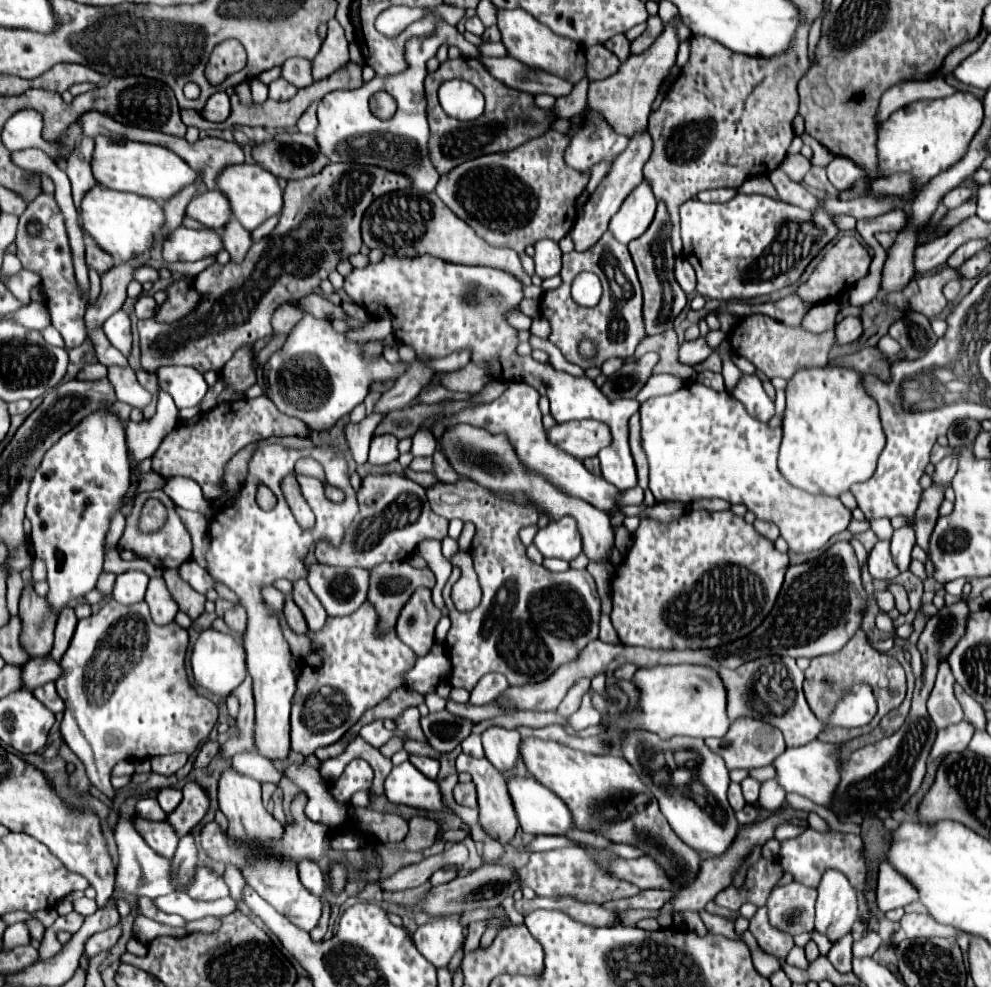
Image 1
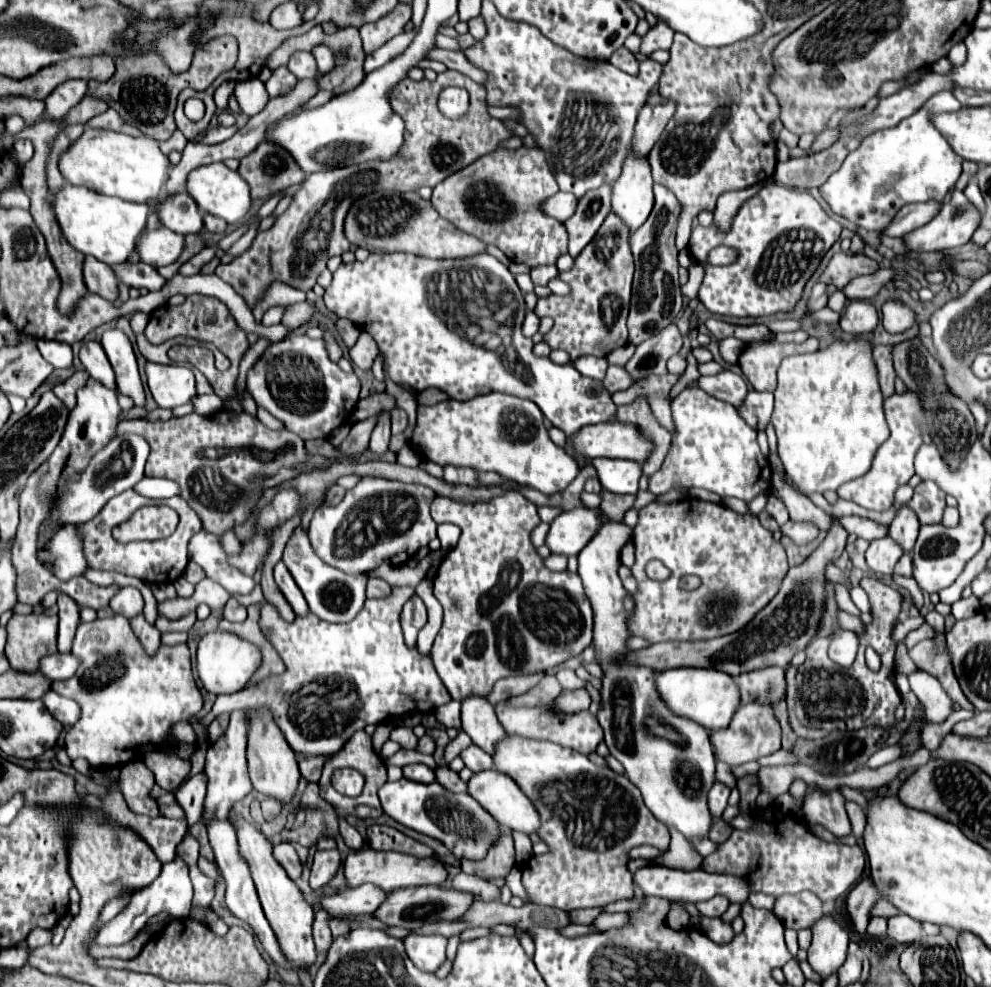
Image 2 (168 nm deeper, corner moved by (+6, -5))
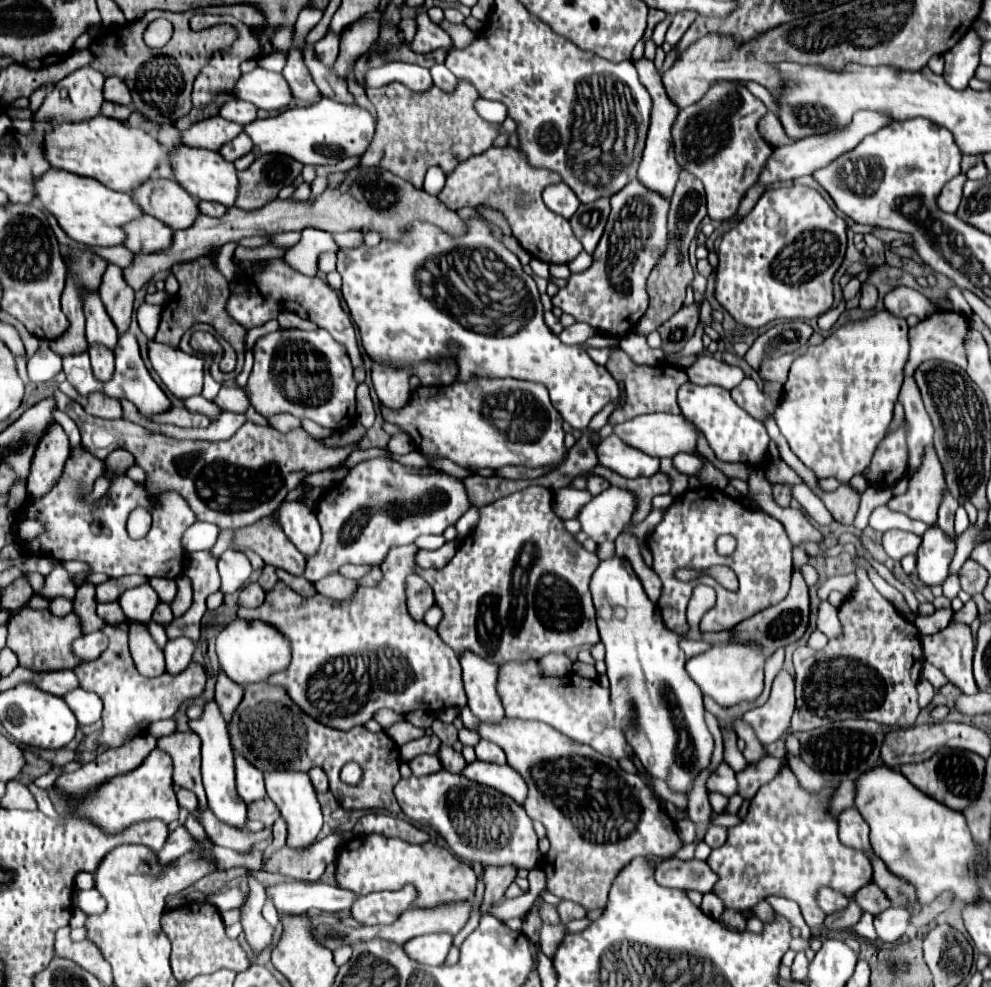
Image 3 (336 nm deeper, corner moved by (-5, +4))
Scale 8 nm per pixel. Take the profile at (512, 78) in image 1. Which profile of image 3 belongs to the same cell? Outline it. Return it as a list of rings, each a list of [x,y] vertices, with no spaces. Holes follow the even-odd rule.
[[[422,10],[418,12],[416,16],[416,22],[418,22],[418,32],[410,44],[410,48],[418,54],[428,54],[428,52],[434,52],[438,48],[446,48],[446,50],[452,50],[452,40],[450,36],[440,28],[436,26],[428,14]]]

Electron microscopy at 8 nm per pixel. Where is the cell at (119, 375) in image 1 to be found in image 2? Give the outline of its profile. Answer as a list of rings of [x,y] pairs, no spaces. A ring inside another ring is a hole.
[[[87,341],[81,345],[79,351],[79,359],[85,365],[85,371],[95,377],[97,381],[101,381],[105,387],[115,389],[115,373],[109,365],[109,359],[101,347],[99,341]]]

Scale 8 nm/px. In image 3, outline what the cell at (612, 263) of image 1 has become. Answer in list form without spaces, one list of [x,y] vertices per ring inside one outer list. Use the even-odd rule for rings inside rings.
[[[636,180],[614,194],[610,204],[612,212],[592,254],[592,266],[580,274],[572,274],[566,288],[560,288],[552,298],[552,304],[564,314],[574,316],[576,322],[592,326],[598,334],[624,338],[646,312],[646,278],[662,256],[662,246],[666,246],[666,206],[670,204],[650,194],[650,190],[642,190]]]

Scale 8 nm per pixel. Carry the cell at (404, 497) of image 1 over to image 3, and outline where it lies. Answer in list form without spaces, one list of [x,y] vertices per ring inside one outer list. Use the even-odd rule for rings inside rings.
[[[388,458],[364,460],[356,464],[354,468],[350,468],[348,476],[340,482],[340,486],[326,490],[326,498],[322,498],[322,502],[318,502],[318,506],[314,508],[316,518],[322,526],[322,546],[318,550],[318,558],[308,558],[304,578],[308,578],[310,582],[316,582],[318,578],[338,570],[344,564],[380,566],[394,546],[412,544],[418,536],[424,536],[424,534],[442,534],[468,508],[470,508],[470,500],[466,498],[466,492],[462,490],[460,478],[448,476],[444,472],[422,472]],[[436,492],[440,492],[440,502],[434,502],[428,506],[426,500],[430,498],[430,494],[436,494]],[[354,518],[368,518],[368,520],[354,530]]]

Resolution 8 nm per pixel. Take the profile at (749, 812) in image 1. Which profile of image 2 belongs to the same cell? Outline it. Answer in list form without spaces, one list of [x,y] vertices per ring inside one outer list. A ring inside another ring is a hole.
[[[715,819],[713,827],[711,827],[711,831],[709,831],[709,839],[711,839],[713,843],[721,845],[721,843],[725,843],[725,841],[729,839],[731,831],[733,831],[733,829],[731,829],[731,825],[729,825],[727,821],[723,821],[723,819]]]

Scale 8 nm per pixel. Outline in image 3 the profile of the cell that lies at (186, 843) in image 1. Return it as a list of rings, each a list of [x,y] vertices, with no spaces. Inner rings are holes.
[[[234,750],[234,762],[236,762],[236,790],[238,796],[250,804],[254,800],[260,800],[266,796],[262,770],[258,770],[252,762],[246,760],[244,754]]]

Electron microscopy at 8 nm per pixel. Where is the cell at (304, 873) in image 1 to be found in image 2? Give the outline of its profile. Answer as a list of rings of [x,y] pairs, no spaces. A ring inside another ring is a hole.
[[[291,843],[273,845],[273,855],[279,861],[279,865],[287,871],[287,875],[291,879],[299,879],[301,877],[301,861],[299,861],[295,849],[291,847]]]

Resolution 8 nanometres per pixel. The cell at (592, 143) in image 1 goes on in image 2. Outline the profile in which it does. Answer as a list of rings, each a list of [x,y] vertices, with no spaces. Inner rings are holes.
[[[483,1],[481,11],[487,35],[485,39],[477,41],[475,47],[469,47],[465,51],[465,57],[473,67],[479,67],[487,73],[487,79],[483,81],[483,87],[487,91],[485,103],[487,105],[501,105],[501,107],[513,107],[519,111],[519,123],[527,127],[529,135],[533,135],[539,149],[545,151],[547,163],[559,183],[559,189],[573,193],[577,199],[581,199],[587,191],[601,187],[603,183],[615,183],[621,175],[623,161],[627,157],[627,147],[631,147],[631,139],[635,133],[635,119],[645,105],[647,95],[651,89],[659,83],[661,77],[661,63],[653,59],[643,59],[641,71],[637,77],[631,77],[617,67],[613,67],[609,61],[593,61],[585,57],[575,57],[563,47],[557,47],[551,43],[539,29],[527,23],[517,23],[511,19],[505,19],[497,13],[495,5],[489,1]],[[585,95],[585,107],[567,107],[569,97],[583,97]]]

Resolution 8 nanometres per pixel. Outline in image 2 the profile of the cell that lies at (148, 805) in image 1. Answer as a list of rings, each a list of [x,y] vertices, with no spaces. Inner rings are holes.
[[[131,761],[121,767],[119,786],[131,811],[159,817],[158,802],[150,796],[154,785],[154,775],[143,761]]]

